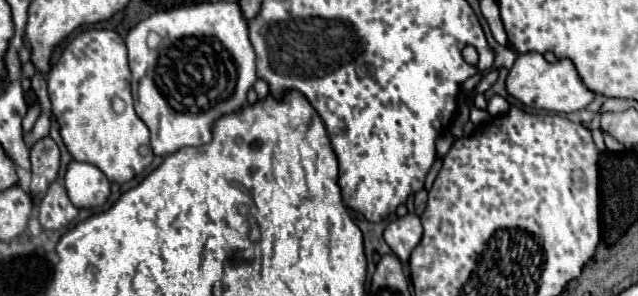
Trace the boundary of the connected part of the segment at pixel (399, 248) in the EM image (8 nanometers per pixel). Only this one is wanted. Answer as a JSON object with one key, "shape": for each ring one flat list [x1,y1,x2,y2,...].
{"shape":[[414,212,392,220,384,230,386,244,392,248,392,252,402,262,408,262,410,252,420,242,420,238,422,238,422,224,420,224,418,214,414,214]]}

